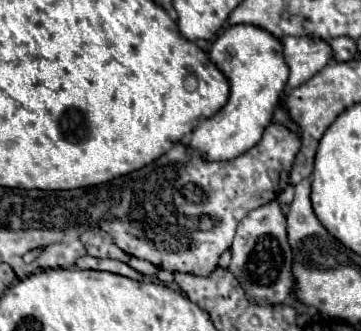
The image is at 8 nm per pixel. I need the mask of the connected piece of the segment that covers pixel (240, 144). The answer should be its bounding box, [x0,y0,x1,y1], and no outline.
[189,24,289,160]

